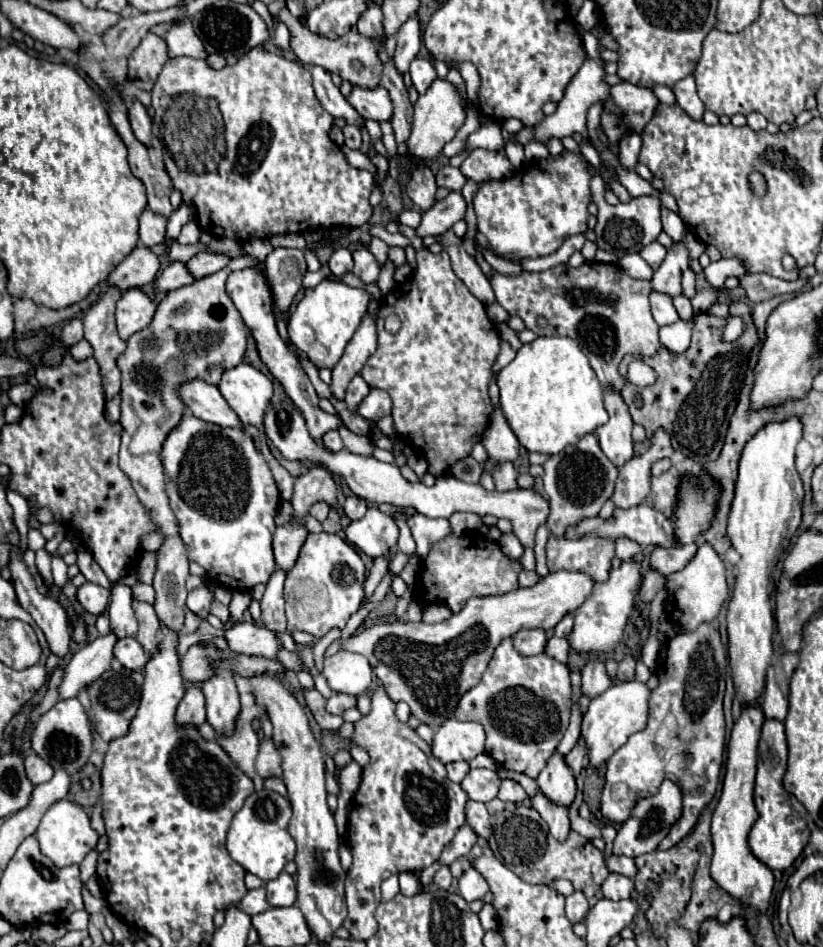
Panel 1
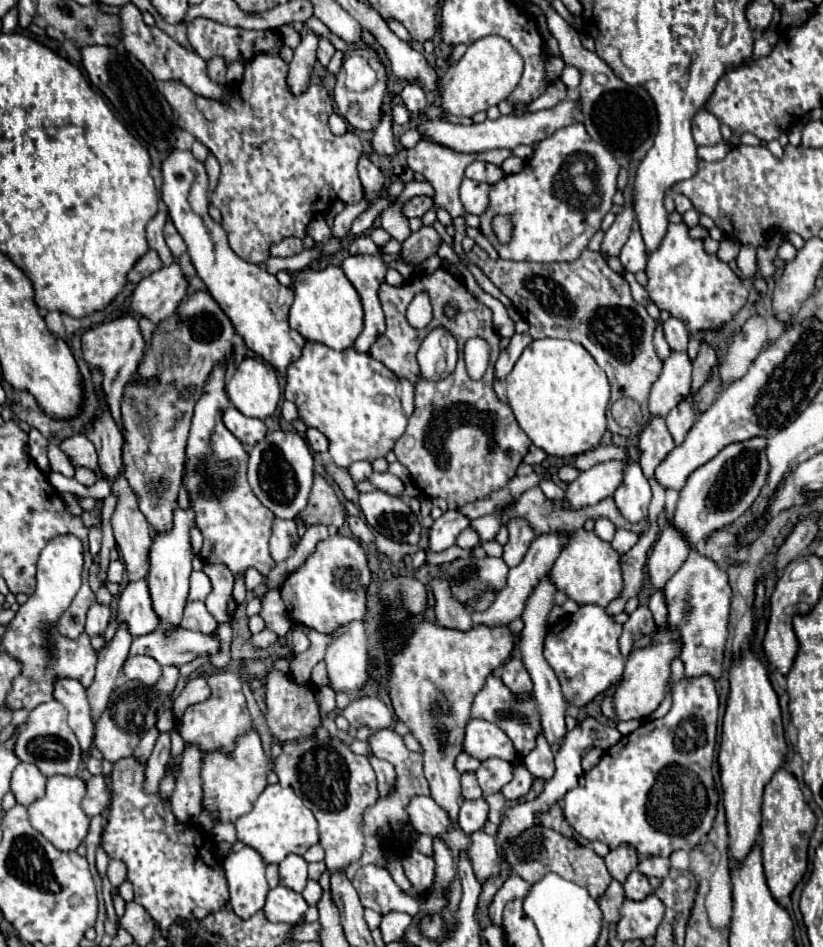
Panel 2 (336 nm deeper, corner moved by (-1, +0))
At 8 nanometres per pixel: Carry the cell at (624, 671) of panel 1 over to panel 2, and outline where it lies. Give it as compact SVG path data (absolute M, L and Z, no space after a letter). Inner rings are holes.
M641 604L631 616L629 620L623 624L623 632L619 636L619 650L623 654L623 658L627 658L633 650L633 642L643 636L643 634L653 634L655 632L655 622L653 622L653 614L651 610Z

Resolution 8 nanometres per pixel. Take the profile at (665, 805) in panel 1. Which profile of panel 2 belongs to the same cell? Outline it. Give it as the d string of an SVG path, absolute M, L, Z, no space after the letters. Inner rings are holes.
M619 846L615 850L611 850L607 856L605 856L605 866L609 870L609 874L619 880L621 884L627 880L627 876L637 868L639 864L639 856L637 852L631 848L631 846Z

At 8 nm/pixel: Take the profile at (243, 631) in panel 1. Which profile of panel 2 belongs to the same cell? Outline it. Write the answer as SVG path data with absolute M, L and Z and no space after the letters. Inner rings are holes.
M159 626L155 632L139 636L131 644L131 654L148 655L153 657L161 666L187 664L199 654L215 654L219 650L219 638L189 632L185 628Z

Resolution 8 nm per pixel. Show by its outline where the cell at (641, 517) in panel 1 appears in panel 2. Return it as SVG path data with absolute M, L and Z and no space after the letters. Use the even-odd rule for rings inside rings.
M543 534L543 536L537 536L529 548L529 552L525 554L523 562L517 566L517 568L511 568L509 570L509 578L507 578L507 586L495 596L493 604L485 610L485 612L473 612L471 618L475 624L485 624L485 626L509 626L515 618L521 616L523 608L525 608L525 600L527 596L533 592L533 588L537 586L537 582L549 574L553 562L557 560L563 544L565 544L567 538L563 536L557 536L557 534Z

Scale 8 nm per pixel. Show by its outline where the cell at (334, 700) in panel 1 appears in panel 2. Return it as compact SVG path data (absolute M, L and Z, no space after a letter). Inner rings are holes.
M361 698L351 700L351 704L343 710L343 716L351 726L367 726L371 730L389 728L393 724L393 710L379 698Z

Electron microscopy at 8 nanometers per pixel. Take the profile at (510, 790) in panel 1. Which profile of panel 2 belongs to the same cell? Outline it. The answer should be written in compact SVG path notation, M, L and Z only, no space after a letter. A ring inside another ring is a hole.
M513 762L513 764L515 764L515 776L513 776L513 780L509 784L503 786L501 792L503 792L503 796L507 800L521 800L529 792L533 776L529 774L529 770L525 766L521 766L517 762Z

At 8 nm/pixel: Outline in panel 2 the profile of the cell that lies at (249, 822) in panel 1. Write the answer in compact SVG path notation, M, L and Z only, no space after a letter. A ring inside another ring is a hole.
M281 784L267 786L265 792L255 800L253 810L247 816L241 816L235 824L237 836L243 844L257 848L267 864L279 864L287 854L305 854L309 846L319 842L317 820L305 808L303 800L293 792L293 788L283 788Z

